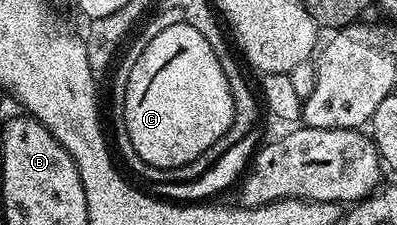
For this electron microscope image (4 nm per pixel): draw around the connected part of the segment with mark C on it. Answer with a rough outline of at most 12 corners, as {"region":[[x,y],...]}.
{"region":[[193,26],[131,64],[123,124],[147,168],[180,168],[229,130],[225,70]]}

